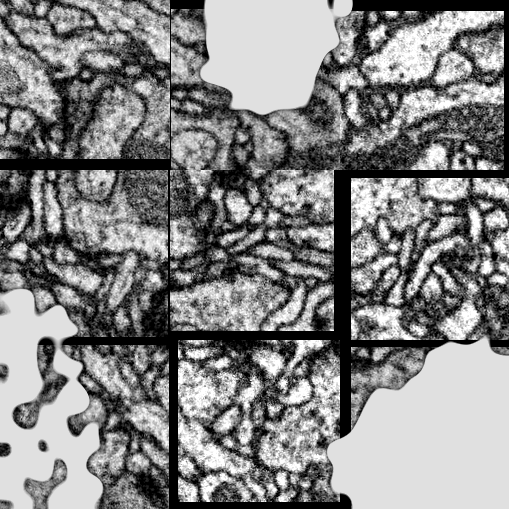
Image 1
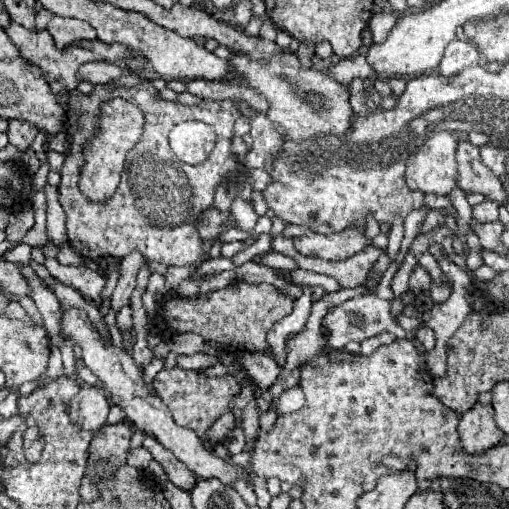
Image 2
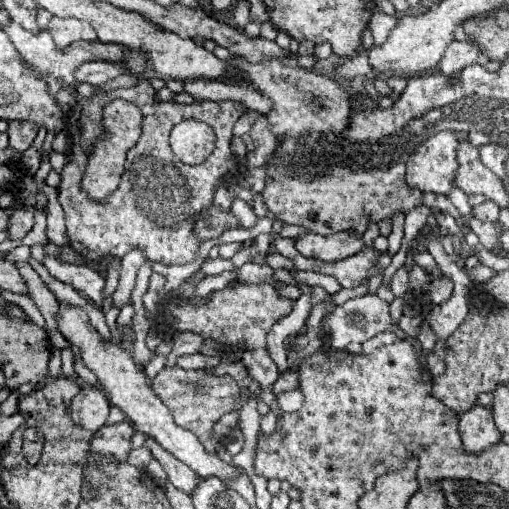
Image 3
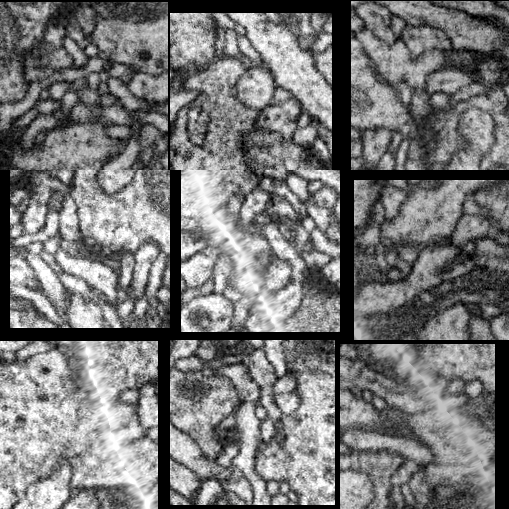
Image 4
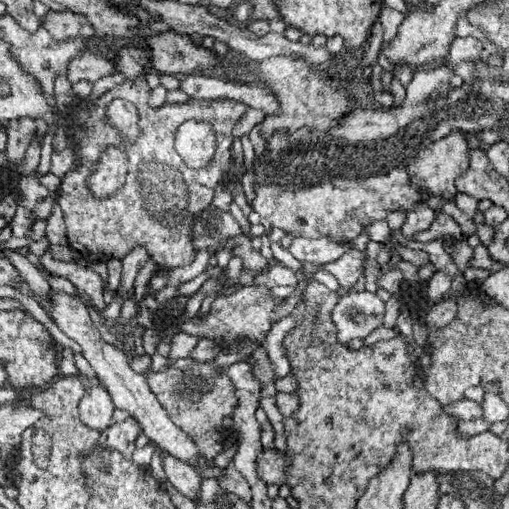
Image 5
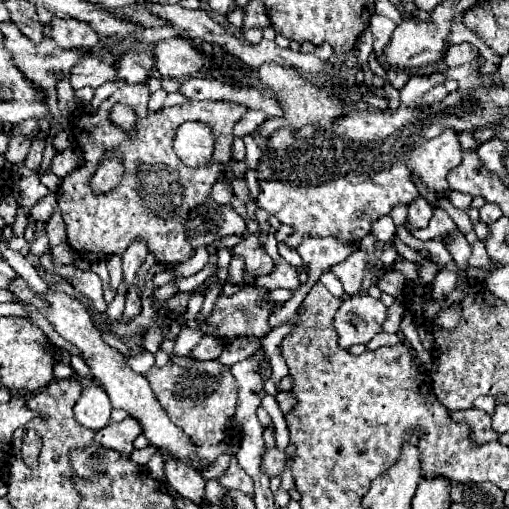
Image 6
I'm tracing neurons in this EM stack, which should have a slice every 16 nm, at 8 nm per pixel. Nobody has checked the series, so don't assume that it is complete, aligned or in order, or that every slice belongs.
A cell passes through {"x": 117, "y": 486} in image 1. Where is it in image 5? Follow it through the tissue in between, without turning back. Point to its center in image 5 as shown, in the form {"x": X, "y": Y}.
{"x": 126, "y": 506}

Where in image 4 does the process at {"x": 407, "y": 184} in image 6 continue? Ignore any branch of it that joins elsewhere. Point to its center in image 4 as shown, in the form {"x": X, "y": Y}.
{"x": 162, "y": 21}

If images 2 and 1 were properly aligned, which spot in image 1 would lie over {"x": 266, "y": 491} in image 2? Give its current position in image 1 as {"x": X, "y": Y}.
{"x": 274, "y": 483}

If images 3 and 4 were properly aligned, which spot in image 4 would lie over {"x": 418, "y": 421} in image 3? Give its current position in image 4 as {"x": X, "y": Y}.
{"x": 71, "y": 429}

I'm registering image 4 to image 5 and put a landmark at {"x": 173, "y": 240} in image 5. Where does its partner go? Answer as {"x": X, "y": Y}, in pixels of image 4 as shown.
{"x": 2, "y": 75}

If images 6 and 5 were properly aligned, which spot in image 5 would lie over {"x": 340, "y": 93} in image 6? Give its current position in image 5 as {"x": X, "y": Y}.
{"x": 346, "y": 89}

